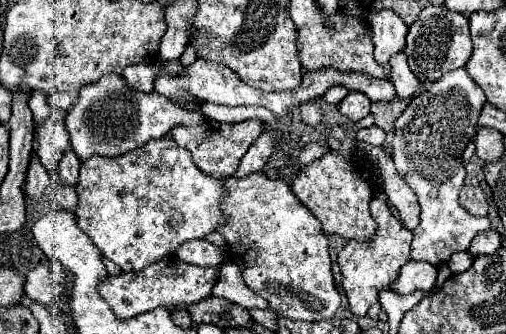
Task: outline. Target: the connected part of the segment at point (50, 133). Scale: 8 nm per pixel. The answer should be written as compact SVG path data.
M53 110L51 118L43 126L35 127L35 135L38 140L38 148L35 152L39 154L45 170L57 182L61 156L69 148L69 132L65 130L65 112Z

